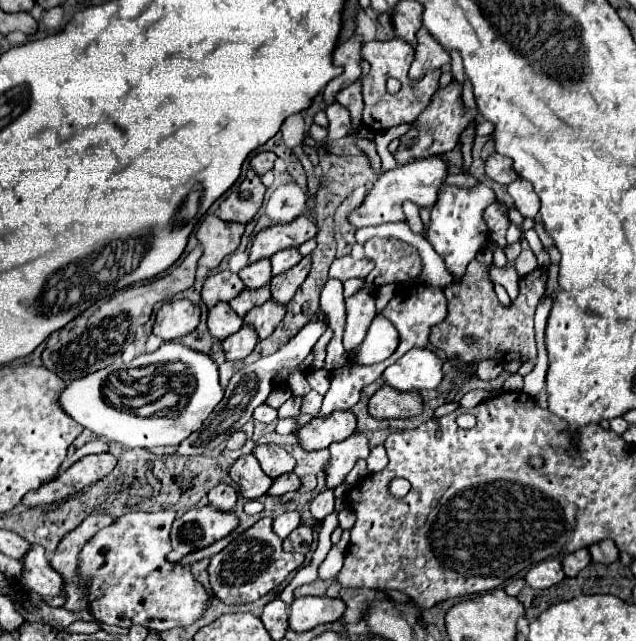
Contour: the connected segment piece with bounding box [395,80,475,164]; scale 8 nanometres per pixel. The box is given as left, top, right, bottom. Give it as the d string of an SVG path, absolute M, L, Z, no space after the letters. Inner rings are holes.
M453 80L447 88L435 92L427 110L413 122L411 130L401 136L401 146L395 152L397 164L407 164L417 158L429 158L429 156L439 156L439 154L451 152L459 142L459 134L469 126L469 122L473 118L475 118L475 112L469 112L463 108L461 84Z

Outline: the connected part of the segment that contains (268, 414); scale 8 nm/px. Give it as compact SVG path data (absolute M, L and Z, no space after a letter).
M263 402L261 406L257 406L257 408L255 408L253 418L255 418L255 420L259 420L259 422L263 422L263 424L269 424L269 422L277 420L277 410L275 410L275 408L271 408L267 402Z

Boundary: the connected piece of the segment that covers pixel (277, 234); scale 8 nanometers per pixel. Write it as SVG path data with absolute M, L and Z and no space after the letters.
M299 216L291 224L277 224L267 230L261 230L251 244L249 264L253 264L255 260L271 258L279 250L299 248L315 234L317 234L317 226L307 216Z

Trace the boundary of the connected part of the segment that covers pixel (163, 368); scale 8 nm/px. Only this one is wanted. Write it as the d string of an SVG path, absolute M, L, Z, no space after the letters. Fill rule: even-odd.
M163 342L155 352L141 354L129 364L115 362L109 368L103 368L99 372L93 372L91 376L83 376L79 380L73 380L63 394L59 396L59 404L63 404L63 410L71 414L75 422L79 422L83 428L95 432L99 438L105 438L109 442L117 442L125 448L163 448L163 446L179 446L191 432L199 430L203 420L213 412L213 408L221 402L223 388L219 386L219 372L217 364L201 352L195 352L187 346L181 346L177 342ZM173 394L175 402L173 406L167 404L165 408L159 408L151 416L137 416L135 410L143 404L153 404L155 400L161 400L165 396Z

